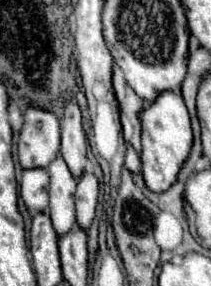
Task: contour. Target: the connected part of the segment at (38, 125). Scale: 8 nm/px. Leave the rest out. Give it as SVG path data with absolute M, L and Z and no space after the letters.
M37 107L27 109L23 119L25 123L19 135L19 153L17 153L19 163L23 169L35 169L35 167L47 169L49 163L55 161L59 155L59 119L53 113L37 109Z

